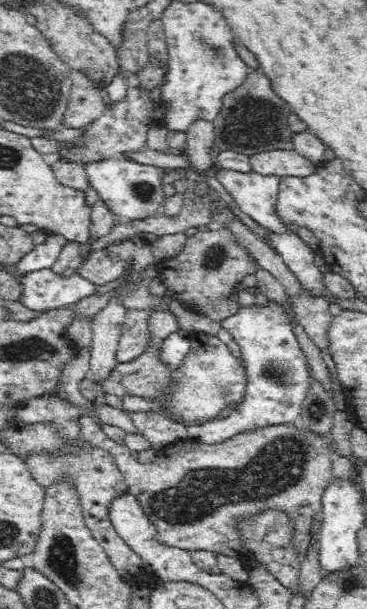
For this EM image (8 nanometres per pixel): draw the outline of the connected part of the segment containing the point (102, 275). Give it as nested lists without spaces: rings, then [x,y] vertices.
[[[104,249],[95,250],[91,258],[79,263],[76,272],[83,279],[94,283],[95,287],[105,286],[109,282],[115,282],[115,280],[123,278],[124,262],[113,260]]]

